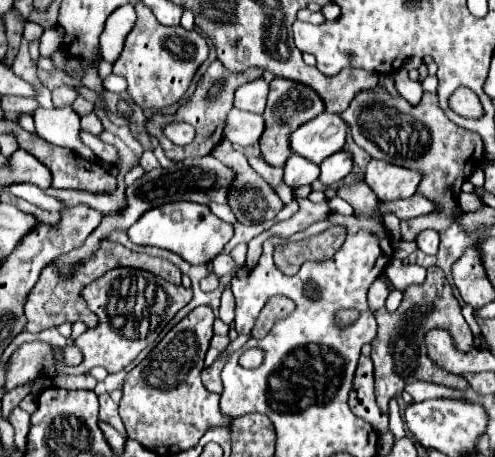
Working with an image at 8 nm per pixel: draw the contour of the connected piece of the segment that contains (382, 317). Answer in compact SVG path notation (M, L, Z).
M437 266L427 268L427 280L419 286L405 288L401 306L393 314L389 314L385 308L381 308L375 312L375 318L377 318L379 330L377 330L375 340L371 342L371 346L373 346L371 360L375 364L375 394L377 394L377 404L379 404L381 412L389 414L389 400L395 394L403 392L405 384L411 384L417 380L443 384L443 386L459 388L459 390L465 390L469 386L469 382L463 376L453 376L453 374L441 370L439 366L431 364L425 354L423 336L429 328L447 328L453 334L459 350L473 348L473 334L461 314L461 304L453 296L451 286L441 268L437 268Z

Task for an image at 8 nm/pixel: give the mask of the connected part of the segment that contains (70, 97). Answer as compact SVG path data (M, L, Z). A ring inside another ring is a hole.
M61 86L53 90L53 104L55 108L63 108L63 106L71 106L73 100L77 98L77 92L69 86Z

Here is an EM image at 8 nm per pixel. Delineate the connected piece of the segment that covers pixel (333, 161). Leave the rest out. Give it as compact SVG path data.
M341 150L329 158L325 158L319 168L321 168L321 174L319 174L319 182L323 186L333 186L337 184L339 180L343 180L349 172L351 172L351 166L353 166L353 158L349 152Z

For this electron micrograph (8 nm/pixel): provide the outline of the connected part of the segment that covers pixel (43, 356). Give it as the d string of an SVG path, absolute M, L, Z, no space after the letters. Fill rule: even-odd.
M27 342L19 346L7 360L3 390L9 392L25 382L34 381L40 377L52 377L54 374L53 348L43 342Z

